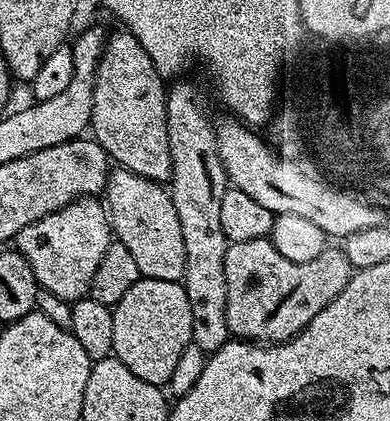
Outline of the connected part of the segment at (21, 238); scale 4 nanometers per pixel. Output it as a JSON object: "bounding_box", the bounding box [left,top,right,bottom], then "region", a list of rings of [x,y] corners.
{"bounding_box":[16,198,112,302],"region":[[[83,198],[74,200],[68,206],[32,222],[32,226],[24,226],[16,237],[16,250],[32,266],[32,274],[36,274],[39,285],[57,298],[73,302],[81,300],[90,291],[92,274],[100,266],[100,258],[104,258],[104,250],[112,243],[112,229],[108,209],[101,199]]]}

